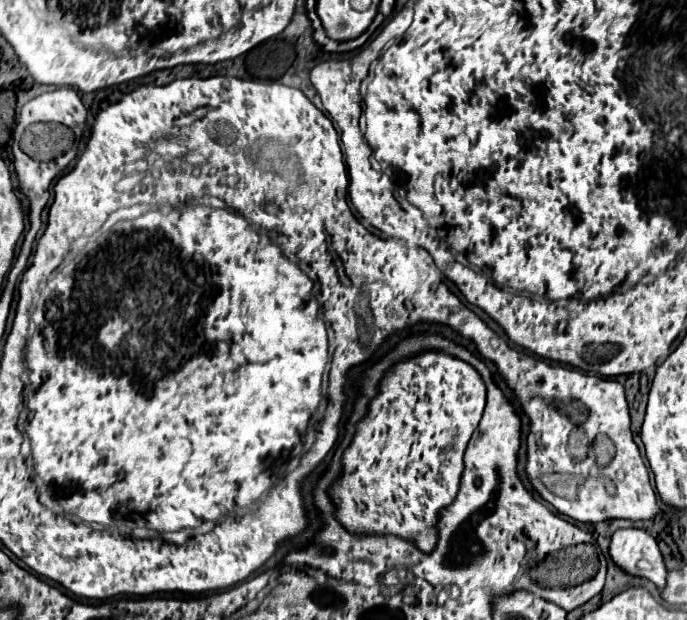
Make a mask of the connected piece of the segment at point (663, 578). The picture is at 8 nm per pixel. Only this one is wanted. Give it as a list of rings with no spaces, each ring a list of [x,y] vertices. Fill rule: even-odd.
[[[621,528],[613,534],[609,552],[625,572],[651,580],[659,590],[667,586],[667,570],[651,534],[637,528]]]

